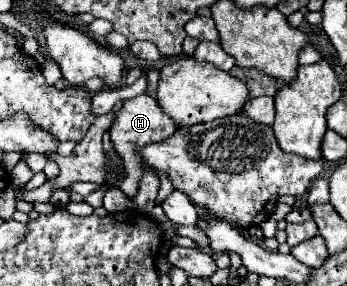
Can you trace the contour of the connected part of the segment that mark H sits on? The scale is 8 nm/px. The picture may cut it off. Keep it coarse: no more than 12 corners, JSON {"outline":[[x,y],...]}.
{"outline":[[149,94],[125,100],[109,136],[123,160],[121,190],[147,168],[135,150],[169,138],[175,122]]}

